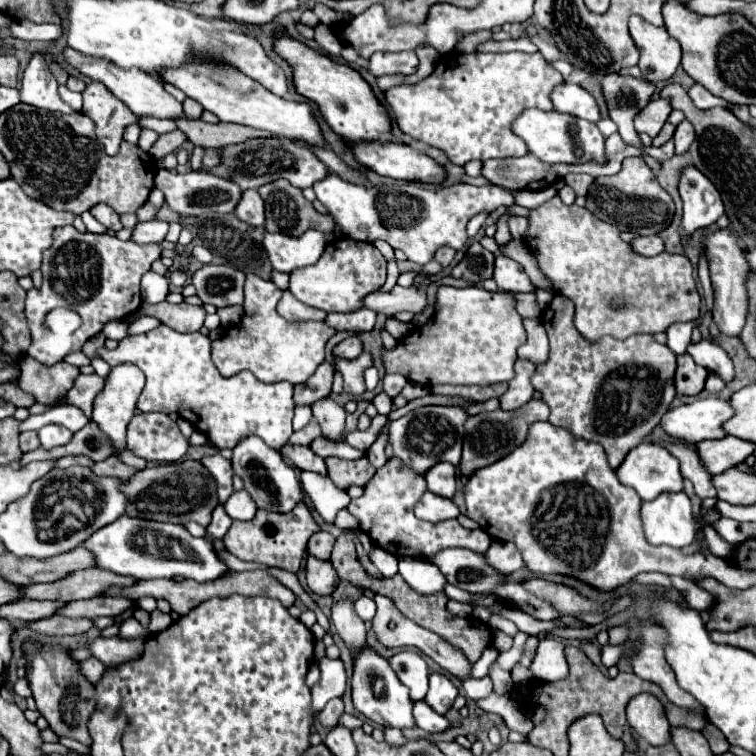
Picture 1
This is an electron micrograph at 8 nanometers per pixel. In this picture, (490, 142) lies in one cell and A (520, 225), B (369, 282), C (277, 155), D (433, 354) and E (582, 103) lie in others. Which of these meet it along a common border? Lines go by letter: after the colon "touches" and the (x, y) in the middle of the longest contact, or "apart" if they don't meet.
A: apart
B: apart
C: apart
D: apart
E: touches (550, 93)

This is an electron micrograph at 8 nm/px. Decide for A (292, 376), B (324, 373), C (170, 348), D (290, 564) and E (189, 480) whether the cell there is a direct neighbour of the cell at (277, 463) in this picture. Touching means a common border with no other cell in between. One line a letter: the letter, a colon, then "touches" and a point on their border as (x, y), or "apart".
A: apart
B: apart
C: touches (260, 438)
D: touches (274, 512)
E: apart

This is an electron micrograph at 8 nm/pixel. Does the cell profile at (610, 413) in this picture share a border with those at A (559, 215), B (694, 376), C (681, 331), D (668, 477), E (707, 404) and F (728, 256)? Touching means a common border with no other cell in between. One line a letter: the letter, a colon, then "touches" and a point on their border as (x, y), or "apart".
A: touches (604, 335)
B: touches (674, 375)
C: touches (671, 349)
D: touches (628, 453)
E: touches (664, 415)
F: apart

